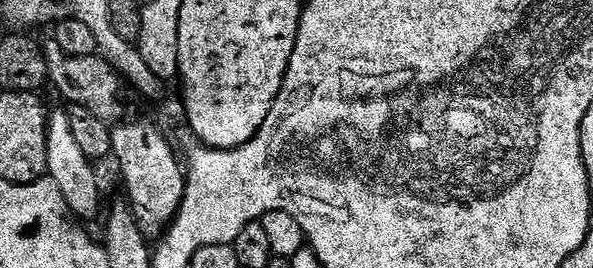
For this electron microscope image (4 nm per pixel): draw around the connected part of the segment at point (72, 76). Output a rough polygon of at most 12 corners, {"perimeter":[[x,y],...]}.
{"perimeter":[[44,42],[49,81],[69,105],[113,125],[122,78],[104,56]]}

